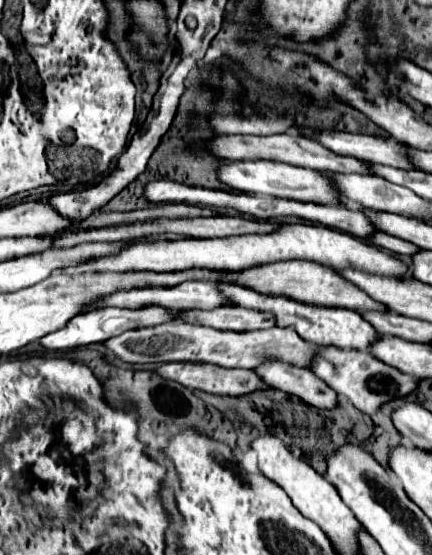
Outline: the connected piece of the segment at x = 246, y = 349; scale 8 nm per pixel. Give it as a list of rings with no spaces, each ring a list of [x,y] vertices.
[[[169,322],[151,328],[137,328],[123,332],[115,338],[109,338],[107,348],[113,350],[125,362],[141,362],[141,364],[165,364],[165,362],[209,362],[225,368],[257,368],[265,360],[281,360],[291,366],[309,368],[309,358],[313,358],[315,344],[299,338],[295,330],[289,328],[269,328],[255,332],[229,332],[217,330],[201,324],[185,324],[185,322]]]

